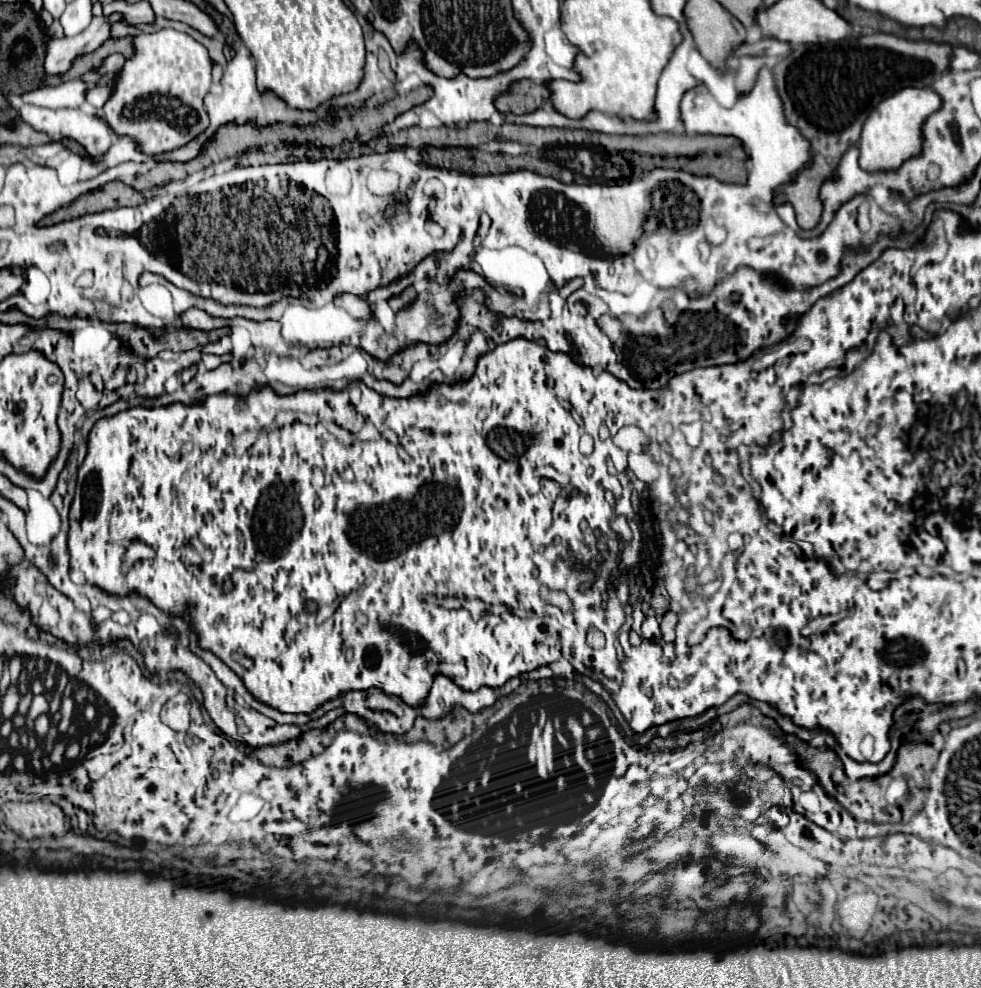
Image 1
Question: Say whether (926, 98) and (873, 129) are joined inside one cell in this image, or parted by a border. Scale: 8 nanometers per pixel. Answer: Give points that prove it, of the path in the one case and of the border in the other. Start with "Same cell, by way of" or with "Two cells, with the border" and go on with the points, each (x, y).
Same cell, by way of (900, 118)

